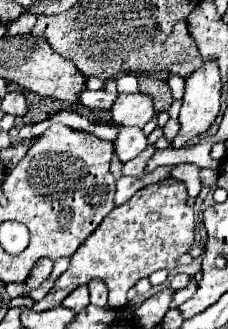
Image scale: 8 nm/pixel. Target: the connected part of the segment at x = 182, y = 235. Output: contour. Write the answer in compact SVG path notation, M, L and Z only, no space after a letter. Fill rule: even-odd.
M164 179L160 183L148 185L144 189L140 189L128 203L114 207L114 211L108 213L108 217L104 219L104 223L100 223L100 227L84 241L84 245L78 247L78 251L72 255L72 263L68 267L68 271L64 271L58 281L54 283L54 287L50 289L50 293L42 299L36 301L32 311L48 311L54 309L58 305L62 305L62 301L66 299L66 295L70 295L76 287L86 285L90 279L98 277L108 285L110 291L110 307L122 309L126 305L126 293L130 287L134 287L140 279L150 277L154 271L158 269L174 269L178 265L178 257L188 253L188 249L196 243L194 239L194 229L196 229L196 219L191 206L186 204L188 199L188 191L186 185L178 179Z

